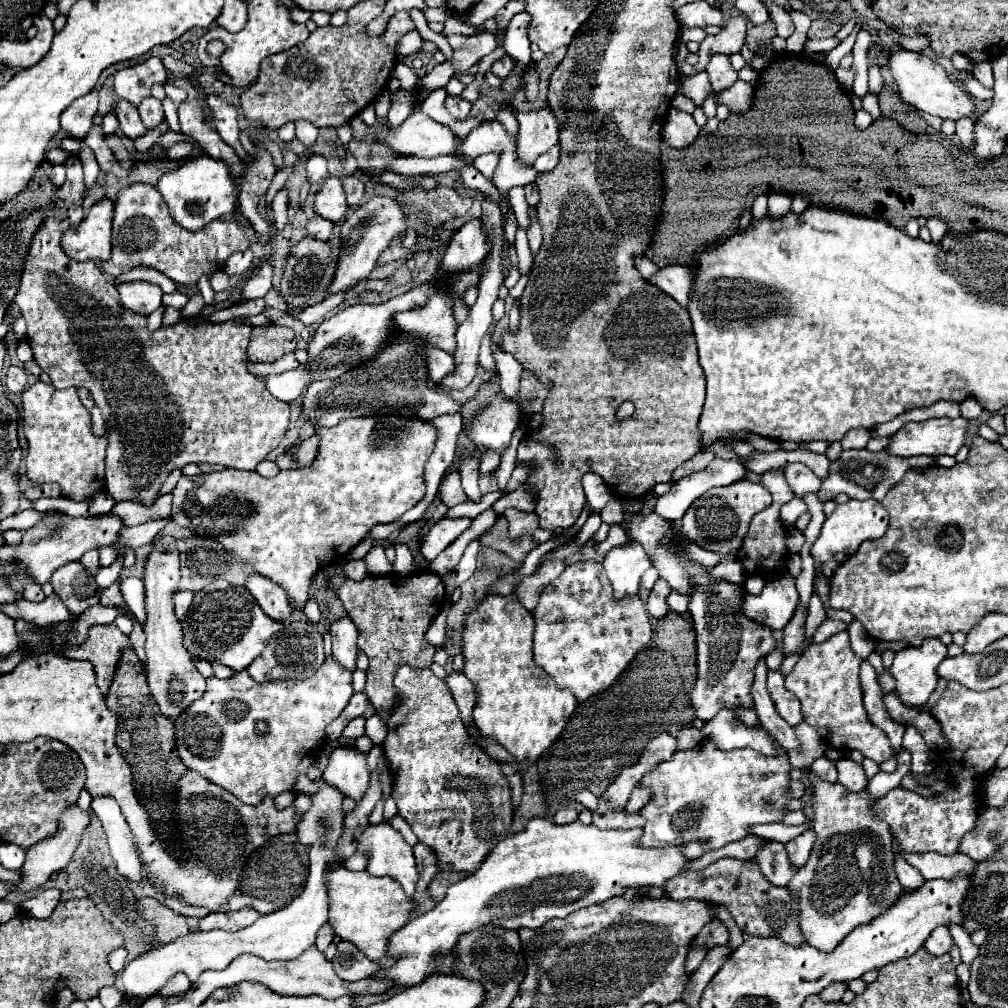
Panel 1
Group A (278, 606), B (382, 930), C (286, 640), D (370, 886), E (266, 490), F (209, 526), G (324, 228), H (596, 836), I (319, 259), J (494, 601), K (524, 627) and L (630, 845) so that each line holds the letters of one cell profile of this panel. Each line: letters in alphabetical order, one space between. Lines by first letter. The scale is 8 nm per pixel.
A
B D
C
E F
G
H L
I
J K

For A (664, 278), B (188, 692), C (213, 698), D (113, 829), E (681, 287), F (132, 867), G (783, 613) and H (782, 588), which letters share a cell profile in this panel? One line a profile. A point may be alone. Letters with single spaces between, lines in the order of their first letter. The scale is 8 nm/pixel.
A E
B
C
D F
G H

